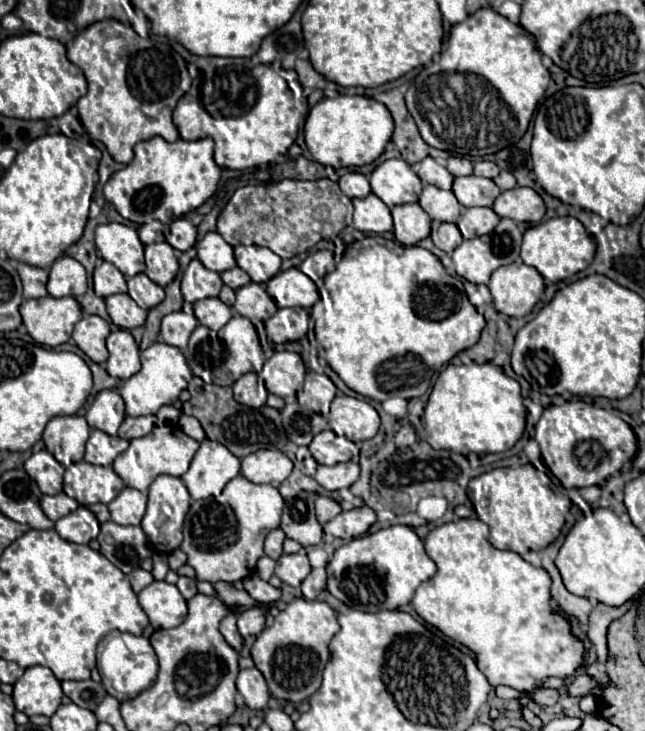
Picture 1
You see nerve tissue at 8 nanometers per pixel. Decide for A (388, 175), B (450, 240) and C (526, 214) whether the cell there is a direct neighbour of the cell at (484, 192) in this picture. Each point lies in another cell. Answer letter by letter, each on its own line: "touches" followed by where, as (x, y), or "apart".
A: apart
B: apart
C: touches (494, 199)

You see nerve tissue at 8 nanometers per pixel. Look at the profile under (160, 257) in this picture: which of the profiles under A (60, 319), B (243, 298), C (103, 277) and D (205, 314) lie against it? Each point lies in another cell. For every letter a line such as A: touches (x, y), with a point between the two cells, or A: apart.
A: apart
B: apart
C: apart
D: apart

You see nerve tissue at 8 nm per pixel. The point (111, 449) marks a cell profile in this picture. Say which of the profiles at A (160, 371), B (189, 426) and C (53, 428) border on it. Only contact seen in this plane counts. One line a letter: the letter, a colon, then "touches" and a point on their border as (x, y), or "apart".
A: apart
B: apart
C: touches (85, 444)

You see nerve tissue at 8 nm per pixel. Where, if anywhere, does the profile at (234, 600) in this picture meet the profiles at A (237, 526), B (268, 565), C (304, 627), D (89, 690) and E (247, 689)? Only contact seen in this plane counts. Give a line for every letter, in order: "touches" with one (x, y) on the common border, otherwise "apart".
A: touches (223, 581)
B: apart
C: apart
D: apart
E: apart

